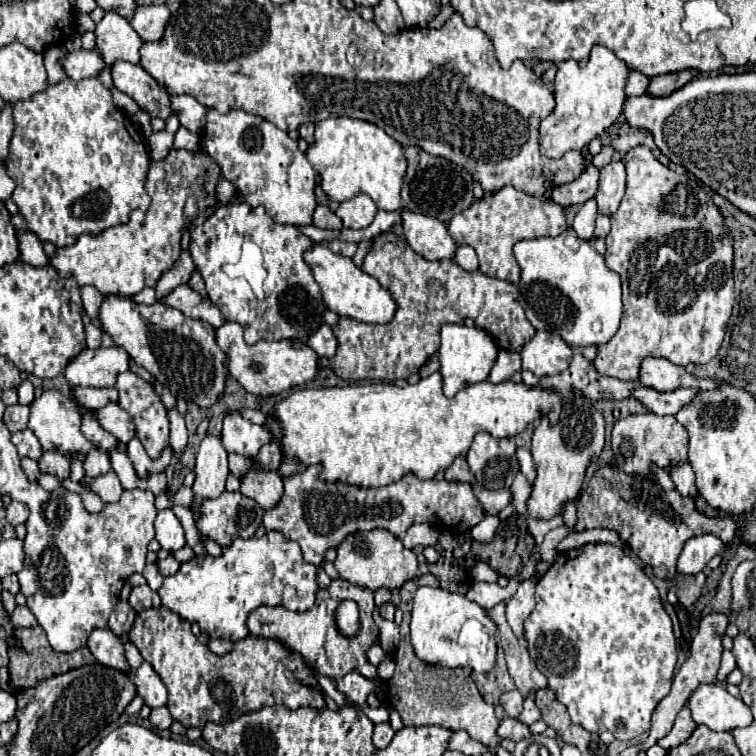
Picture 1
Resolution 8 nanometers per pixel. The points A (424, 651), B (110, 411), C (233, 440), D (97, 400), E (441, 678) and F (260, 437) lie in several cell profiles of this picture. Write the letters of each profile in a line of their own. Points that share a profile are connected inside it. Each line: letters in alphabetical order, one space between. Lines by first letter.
A
B
C F
D
E

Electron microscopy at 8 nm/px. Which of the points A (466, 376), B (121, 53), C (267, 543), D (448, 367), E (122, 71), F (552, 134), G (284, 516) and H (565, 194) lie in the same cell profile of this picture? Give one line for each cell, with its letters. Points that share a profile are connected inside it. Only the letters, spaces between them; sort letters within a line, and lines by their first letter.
A D
B
C
E
F
G
H

